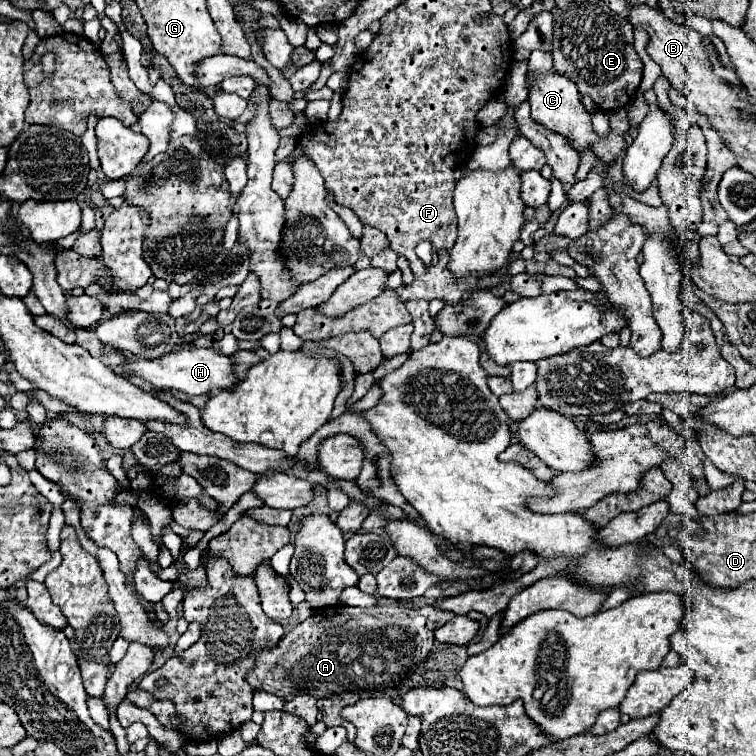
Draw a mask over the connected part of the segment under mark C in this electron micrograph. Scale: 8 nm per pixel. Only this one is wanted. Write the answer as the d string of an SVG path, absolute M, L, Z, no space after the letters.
M549 72L541 78L537 78L531 88L529 88L529 104L531 104L531 118L545 126L547 130L563 136L579 154L585 150L591 150L595 158L603 160L605 164L613 164L617 162L619 156L623 156L625 148L627 148L627 134L633 134L629 122L627 122L627 112L625 108L613 110L611 112L611 132L609 136L601 138L591 124L591 114L583 108L581 104L581 94L577 90L577 86L573 82L569 82L567 78L561 78L557 72Z

